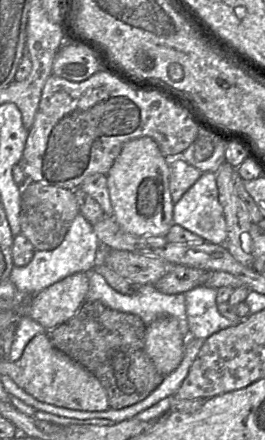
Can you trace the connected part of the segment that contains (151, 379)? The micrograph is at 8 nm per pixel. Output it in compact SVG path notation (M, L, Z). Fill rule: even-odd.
M85 300L66 322L47 331L51 344L92 373L106 391L108 406L119 410L145 399L163 381L144 349L146 325L137 315Z

